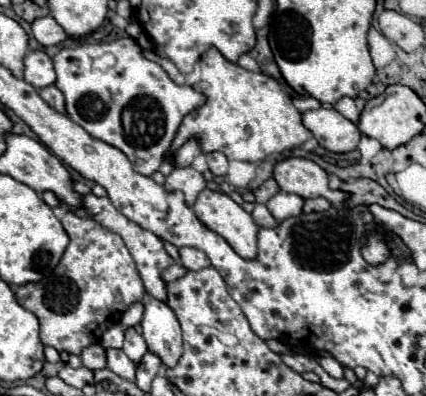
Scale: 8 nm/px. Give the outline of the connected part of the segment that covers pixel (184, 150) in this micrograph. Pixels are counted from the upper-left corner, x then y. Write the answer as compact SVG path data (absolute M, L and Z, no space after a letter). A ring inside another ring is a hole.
M195 139L187 141L187 143L175 153L175 165L177 165L177 167L189 167L191 161L193 161L193 157L195 157L197 153L201 153L201 151L199 151L199 143L197 143Z

